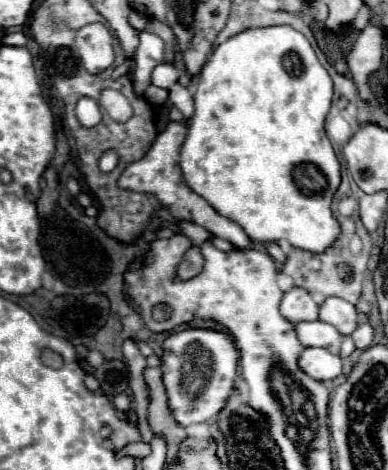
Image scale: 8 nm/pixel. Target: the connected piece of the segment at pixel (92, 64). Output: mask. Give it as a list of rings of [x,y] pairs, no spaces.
[[[101,22],[87,24],[87,26],[79,28],[77,38],[75,38],[77,52],[81,56],[83,66],[91,74],[99,74],[113,64],[115,54],[113,54],[111,42],[113,42],[111,30]]]

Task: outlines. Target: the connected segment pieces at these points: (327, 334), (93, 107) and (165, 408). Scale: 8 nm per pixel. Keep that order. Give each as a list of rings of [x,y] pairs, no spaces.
[[[315,320],[315,322],[299,322],[297,324],[297,336],[303,346],[321,346],[327,348],[331,354],[339,354],[341,346],[341,334],[335,326]]]
[[[81,98],[77,104],[77,118],[85,128],[93,128],[101,122],[101,110],[99,104],[91,98]]]
[[[161,366],[159,368],[145,368],[143,370],[143,378],[145,378],[145,384],[149,388],[149,406],[147,406],[147,422],[151,426],[151,430],[155,434],[161,434],[167,438],[167,442],[171,444],[177,444],[181,438],[177,436],[175,430],[185,430],[181,428],[173,416],[171,416],[171,410],[169,410],[169,404],[167,404],[167,394],[165,394],[165,386],[163,386],[163,370]]]

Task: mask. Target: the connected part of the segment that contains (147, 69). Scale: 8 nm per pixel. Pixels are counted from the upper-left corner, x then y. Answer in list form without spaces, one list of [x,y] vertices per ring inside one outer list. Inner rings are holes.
[[[143,30],[141,32],[141,44],[135,54],[135,96],[141,98],[145,88],[151,82],[151,70],[165,62],[165,44],[159,36]]]

